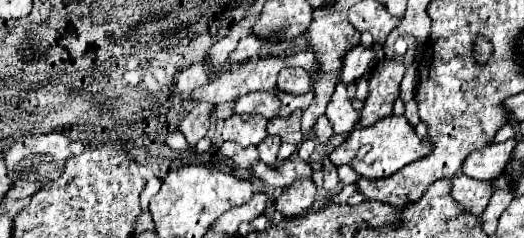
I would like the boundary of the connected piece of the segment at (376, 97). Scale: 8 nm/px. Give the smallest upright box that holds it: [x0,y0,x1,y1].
[359,59,405,125]

